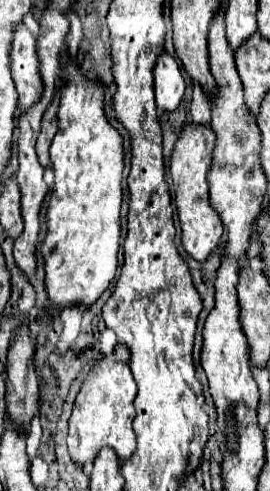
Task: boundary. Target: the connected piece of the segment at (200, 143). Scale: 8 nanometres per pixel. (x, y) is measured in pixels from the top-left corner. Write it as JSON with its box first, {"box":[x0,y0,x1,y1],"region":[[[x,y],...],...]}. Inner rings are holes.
{"box":[170,125,224,263],"region":[[[186,125],[184,131],[178,137],[172,161],[170,161],[170,175],[174,181],[174,201],[178,209],[178,219],[182,227],[182,245],[186,253],[196,259],[198,263],[204,263],[210,253],[218,247],[218,241],[224,233],[222,221],[216,215],[216,211],[210,207],[208,201],[208,169],[212,167],[212,151],[216,145],[216,137],[212,129],[208,127],[196,127],[196,125]]]}

